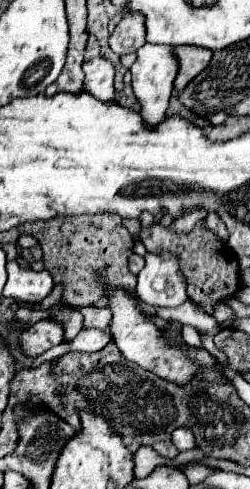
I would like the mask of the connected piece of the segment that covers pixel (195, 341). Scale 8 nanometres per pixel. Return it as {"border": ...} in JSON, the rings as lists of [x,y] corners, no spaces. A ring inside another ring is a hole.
{"border":[[[183,326],[181,328],[181,335],[182,335],[183,340],[189,346],[203,348],[202,342],[199,339],[200,336],[195,328],[191,327],[191,326]]]}

